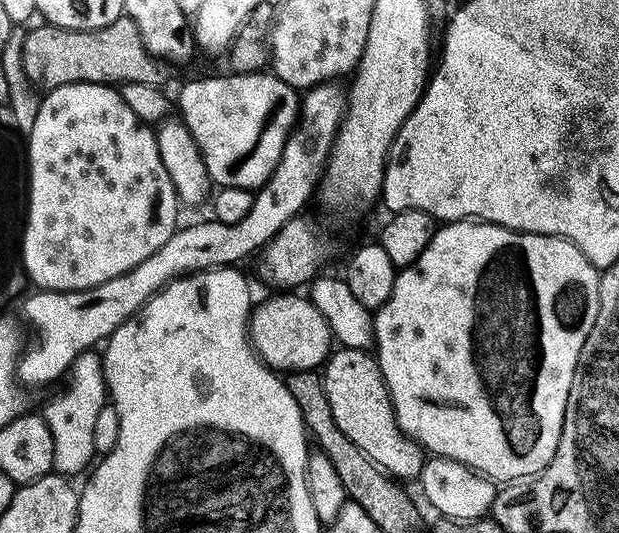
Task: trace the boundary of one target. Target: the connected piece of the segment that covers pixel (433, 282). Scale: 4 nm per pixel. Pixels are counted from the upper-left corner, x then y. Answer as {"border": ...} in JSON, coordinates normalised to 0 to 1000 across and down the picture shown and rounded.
{"border":[[[763,409],[717,417],[704,432],[700,452],[687,460],[687,475],[680,475],[680,482],[674,482],[667,497],[649,503],[640,514],[628,565],[622,565],[622,572],[604,585],[603,664],[612,677],[641,782],[641,797],[685,848],[761,876],[806,910],[856,899],[880,882],[887,865],[893,865],[893,850],[900,850],[900,827],[906,827],[913,752],[919,752],[919,722],[926,722],[926,700],[932,692],[945,632],[952,632],[952,617],[958,617],[958,602],[964,602],[969,514],[969,503],[958,499],[939,475],[939,467],[897,441],[824,433],[821,426],[806,426],[801,418],[782,418]]]}

